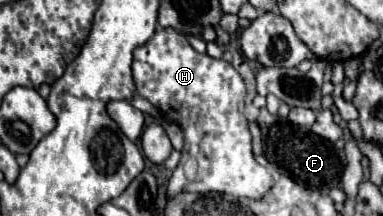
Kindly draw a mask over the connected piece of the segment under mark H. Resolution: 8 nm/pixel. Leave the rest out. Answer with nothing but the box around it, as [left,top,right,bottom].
[132,28,274,200]

